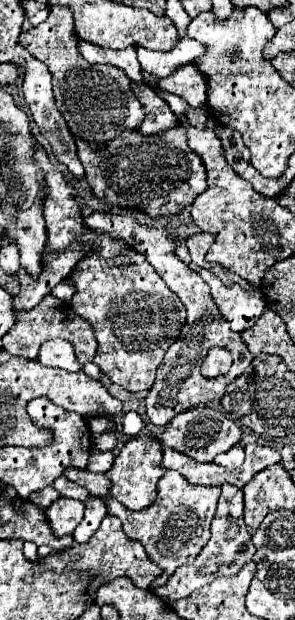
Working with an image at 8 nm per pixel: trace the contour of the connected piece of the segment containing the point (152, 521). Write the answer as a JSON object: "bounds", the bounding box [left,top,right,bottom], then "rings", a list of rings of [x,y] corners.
{"bounds":[64,470,220,584],"rings":[[[66,470],[64,474],[68,480],[84,486],[90,490],[90,494],[102,498],[108,506],[108,514],[118,516],[122,520],[124,532],[132,538],[142,542],[148,558],[164,570],[162,578],[158,578],[156,584],[166,582],[174,570],[186,562],[194,562],[194,558],[200,554],[200,550],[206,546],[210,538],[210,522],[216,512],[216,502],[220,494],[220,486],[194,486],[182,478],[182,474],[174,474],[174,470],[166,470],[166,474],[158,480],[156,488],[156,500],[152,506],[132,512],[126,506],[122,506],[118,500],[110,500],[110,486],[106,486],[104,474],[94,474],[88,470]]]}

